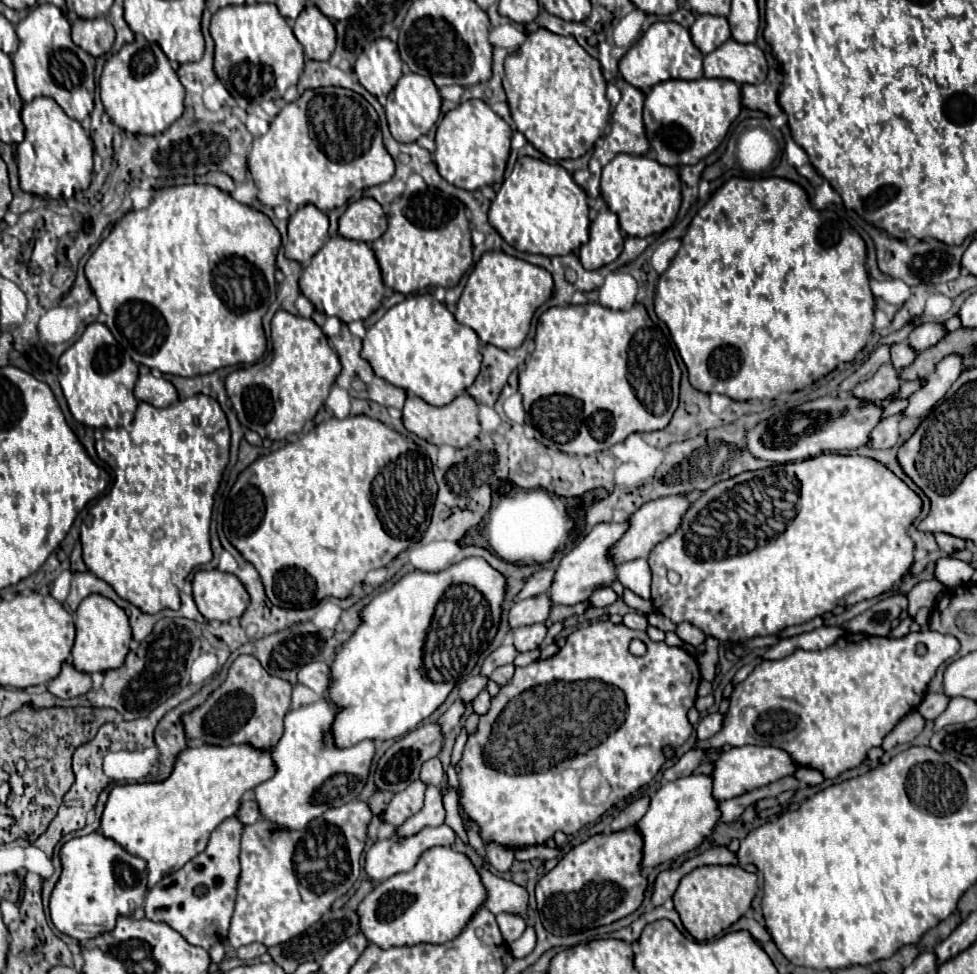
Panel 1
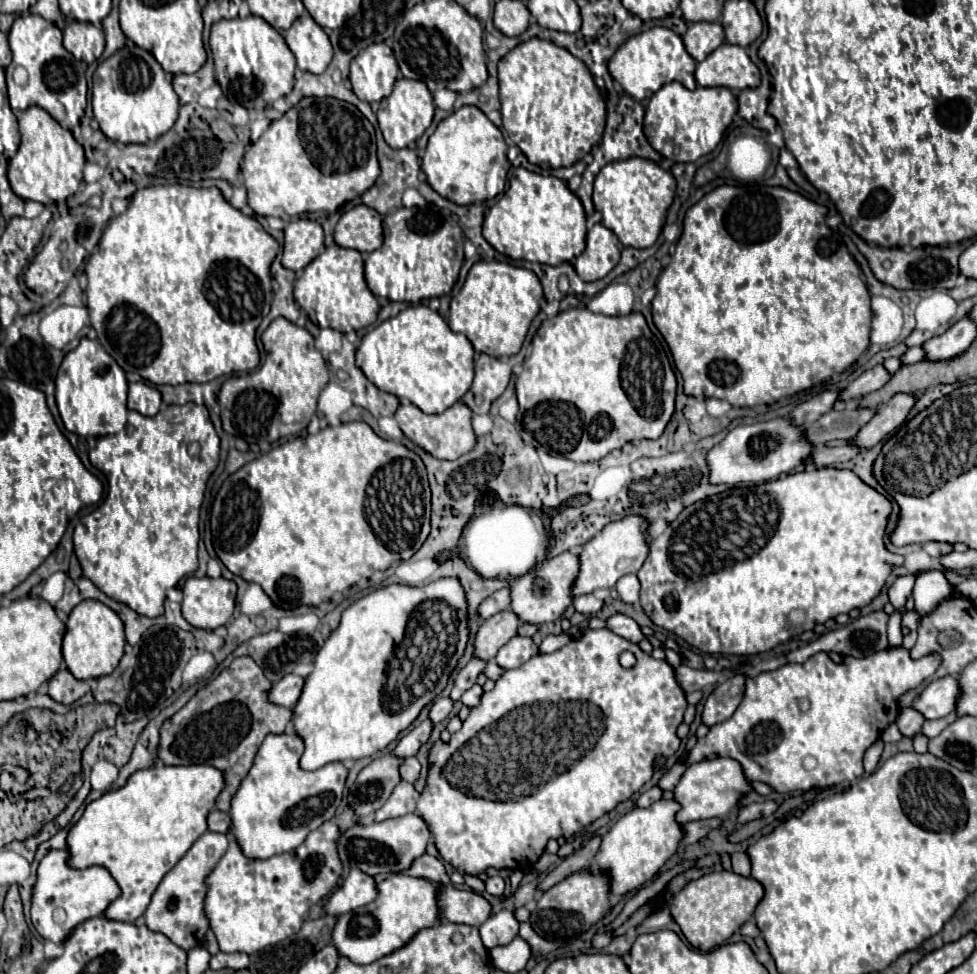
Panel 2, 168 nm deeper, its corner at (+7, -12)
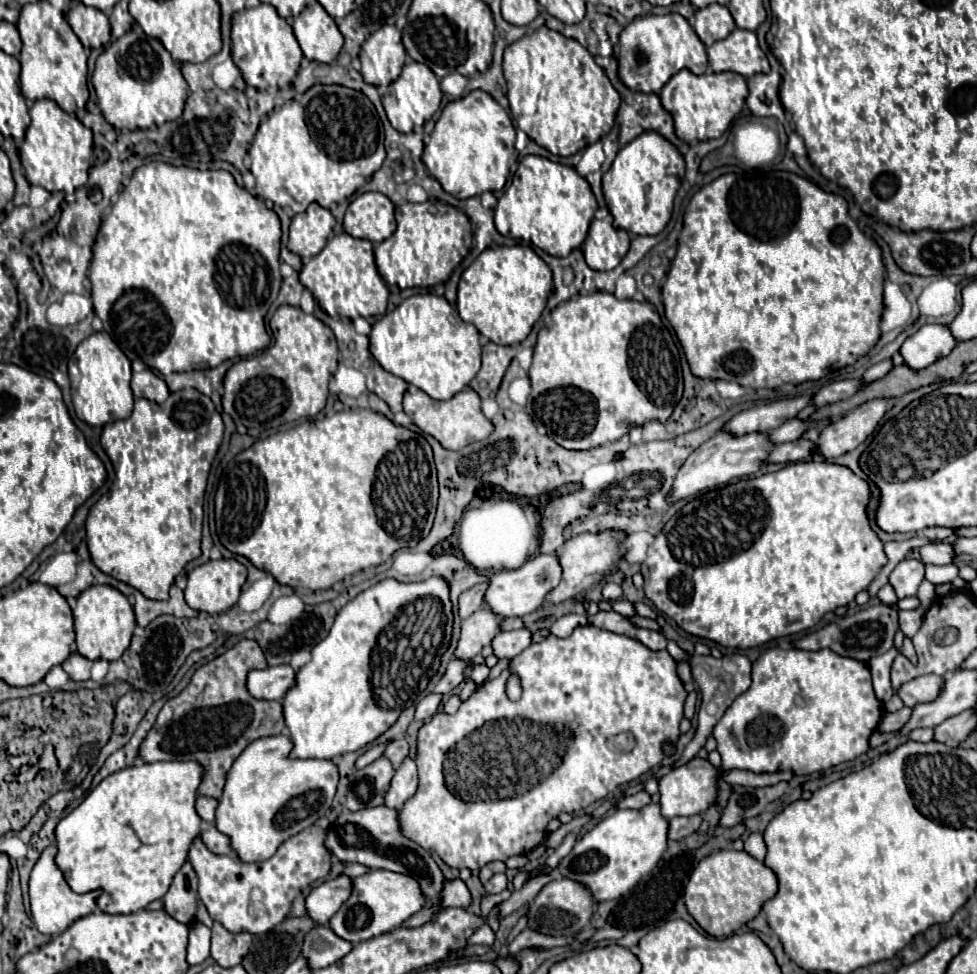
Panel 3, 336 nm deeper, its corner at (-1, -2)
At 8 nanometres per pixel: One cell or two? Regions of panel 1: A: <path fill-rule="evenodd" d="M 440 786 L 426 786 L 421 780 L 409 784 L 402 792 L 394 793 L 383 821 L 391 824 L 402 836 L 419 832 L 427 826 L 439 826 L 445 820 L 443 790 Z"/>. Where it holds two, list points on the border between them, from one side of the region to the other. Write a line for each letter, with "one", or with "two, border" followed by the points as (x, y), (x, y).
A: two, border (426, 786), (423, 805), (395, 828)

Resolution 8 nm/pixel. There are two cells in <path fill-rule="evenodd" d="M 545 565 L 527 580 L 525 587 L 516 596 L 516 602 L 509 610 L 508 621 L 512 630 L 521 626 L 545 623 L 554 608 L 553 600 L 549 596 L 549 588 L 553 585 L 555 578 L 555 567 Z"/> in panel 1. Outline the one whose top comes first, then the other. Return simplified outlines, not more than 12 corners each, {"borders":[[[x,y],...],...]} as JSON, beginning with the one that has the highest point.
{"borders":[[[545,565],[527,580],[516,601],[548,593],[555,567]],[[548,593],[519,599],[509,625],[545,623],[554,605]]]}

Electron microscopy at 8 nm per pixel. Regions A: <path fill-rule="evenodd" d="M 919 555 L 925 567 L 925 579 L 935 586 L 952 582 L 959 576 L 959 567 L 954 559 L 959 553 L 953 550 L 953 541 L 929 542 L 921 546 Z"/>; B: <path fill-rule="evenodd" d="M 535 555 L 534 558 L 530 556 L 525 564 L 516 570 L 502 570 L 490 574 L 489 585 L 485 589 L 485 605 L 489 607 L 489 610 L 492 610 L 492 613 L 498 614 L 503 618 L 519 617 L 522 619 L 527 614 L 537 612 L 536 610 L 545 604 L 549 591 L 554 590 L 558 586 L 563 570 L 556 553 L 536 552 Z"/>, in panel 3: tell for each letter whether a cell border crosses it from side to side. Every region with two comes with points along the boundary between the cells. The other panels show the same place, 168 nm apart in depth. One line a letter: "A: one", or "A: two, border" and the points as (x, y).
A: two, border (925, 564), (939, 565), (953, 564)
B: one

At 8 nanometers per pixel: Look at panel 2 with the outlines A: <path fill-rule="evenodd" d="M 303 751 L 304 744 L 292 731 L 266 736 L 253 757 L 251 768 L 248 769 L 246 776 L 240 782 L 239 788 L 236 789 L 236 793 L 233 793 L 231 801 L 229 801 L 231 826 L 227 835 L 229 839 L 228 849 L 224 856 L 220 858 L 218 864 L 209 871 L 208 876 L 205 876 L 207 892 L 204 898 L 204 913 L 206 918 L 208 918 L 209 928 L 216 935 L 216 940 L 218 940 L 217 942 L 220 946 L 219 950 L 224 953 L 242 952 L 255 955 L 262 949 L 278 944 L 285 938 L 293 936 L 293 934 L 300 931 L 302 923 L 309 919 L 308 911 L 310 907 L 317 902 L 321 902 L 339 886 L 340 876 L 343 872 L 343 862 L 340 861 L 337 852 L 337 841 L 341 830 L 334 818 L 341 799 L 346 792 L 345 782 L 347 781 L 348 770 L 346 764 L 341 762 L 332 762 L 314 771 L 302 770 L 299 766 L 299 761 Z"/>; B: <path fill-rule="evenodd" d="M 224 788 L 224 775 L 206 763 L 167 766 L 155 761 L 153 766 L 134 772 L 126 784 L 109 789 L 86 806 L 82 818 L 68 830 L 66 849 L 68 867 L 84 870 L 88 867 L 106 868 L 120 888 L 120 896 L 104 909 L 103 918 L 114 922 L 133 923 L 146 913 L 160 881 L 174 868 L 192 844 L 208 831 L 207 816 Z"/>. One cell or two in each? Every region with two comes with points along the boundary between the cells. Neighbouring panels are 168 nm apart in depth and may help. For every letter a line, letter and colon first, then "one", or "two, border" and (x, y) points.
A: two, border (333, 818), (312, 829), (296, 847), (265, 859), (248, 858), (229, 833)
B: one

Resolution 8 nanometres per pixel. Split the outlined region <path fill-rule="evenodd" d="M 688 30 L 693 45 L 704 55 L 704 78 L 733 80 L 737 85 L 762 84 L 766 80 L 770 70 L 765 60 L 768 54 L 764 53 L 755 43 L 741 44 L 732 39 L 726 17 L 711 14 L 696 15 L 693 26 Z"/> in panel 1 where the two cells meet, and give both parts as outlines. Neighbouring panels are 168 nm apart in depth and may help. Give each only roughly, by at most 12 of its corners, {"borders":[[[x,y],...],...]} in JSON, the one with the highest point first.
{"borders":[[[696,15],[688,29],[693,45],[707,55],[731,37],[727,18]],[[729,38],[704,55],[704,78],[766,80],[768,54]]]}

